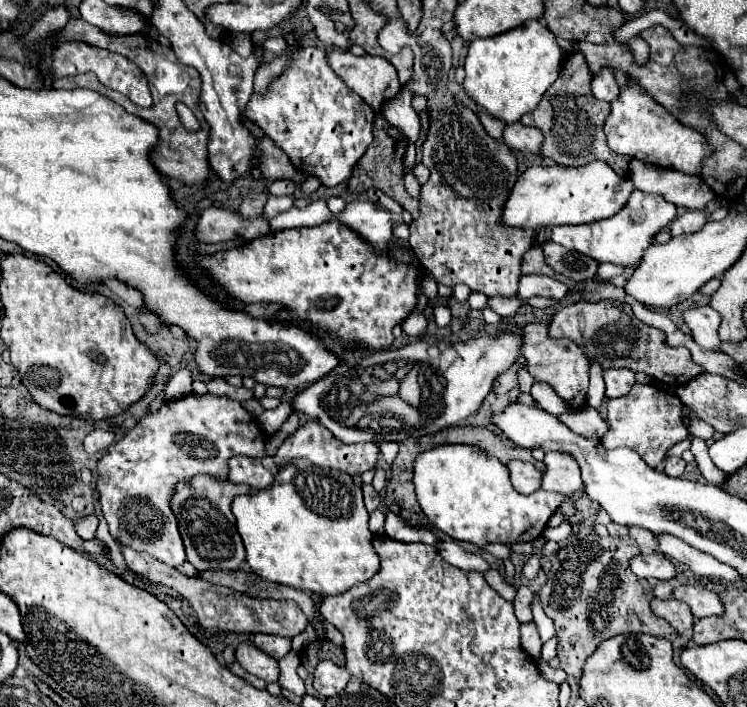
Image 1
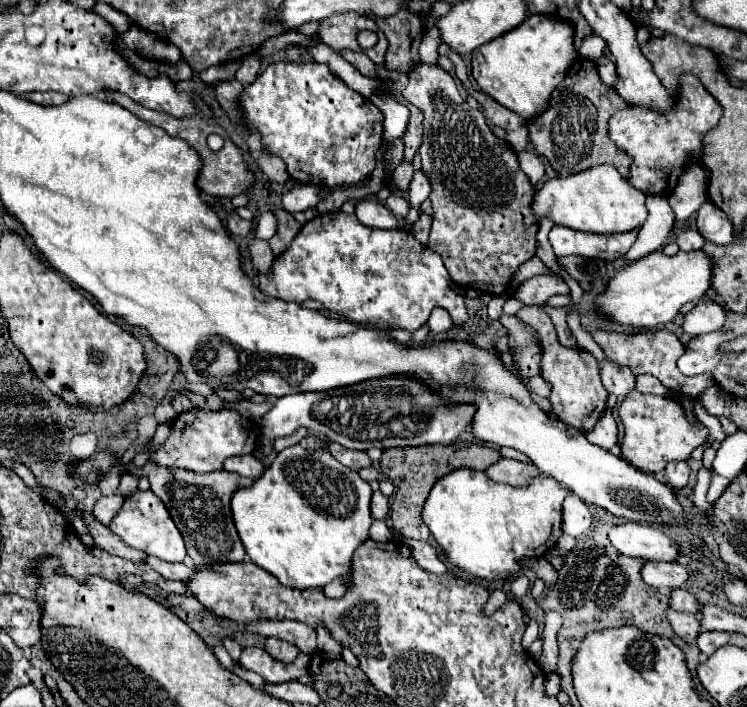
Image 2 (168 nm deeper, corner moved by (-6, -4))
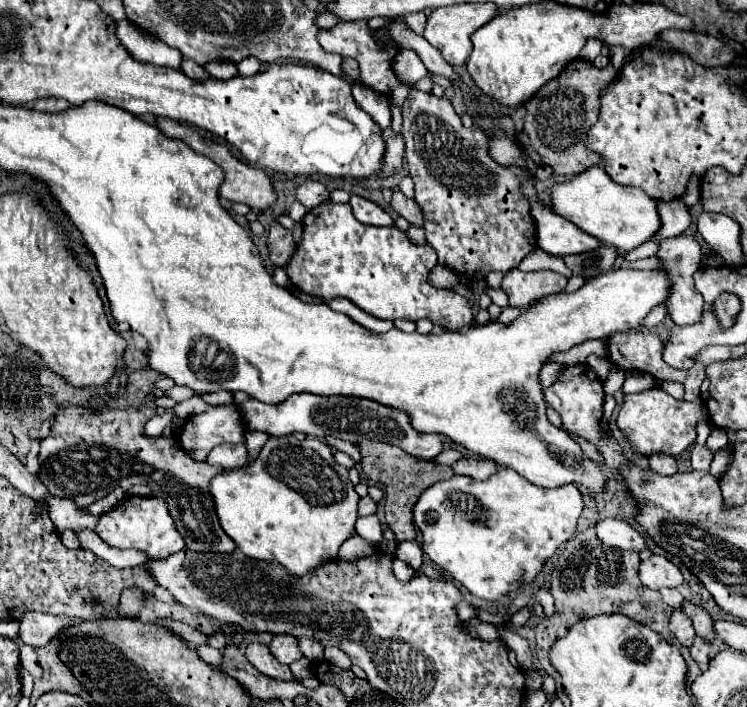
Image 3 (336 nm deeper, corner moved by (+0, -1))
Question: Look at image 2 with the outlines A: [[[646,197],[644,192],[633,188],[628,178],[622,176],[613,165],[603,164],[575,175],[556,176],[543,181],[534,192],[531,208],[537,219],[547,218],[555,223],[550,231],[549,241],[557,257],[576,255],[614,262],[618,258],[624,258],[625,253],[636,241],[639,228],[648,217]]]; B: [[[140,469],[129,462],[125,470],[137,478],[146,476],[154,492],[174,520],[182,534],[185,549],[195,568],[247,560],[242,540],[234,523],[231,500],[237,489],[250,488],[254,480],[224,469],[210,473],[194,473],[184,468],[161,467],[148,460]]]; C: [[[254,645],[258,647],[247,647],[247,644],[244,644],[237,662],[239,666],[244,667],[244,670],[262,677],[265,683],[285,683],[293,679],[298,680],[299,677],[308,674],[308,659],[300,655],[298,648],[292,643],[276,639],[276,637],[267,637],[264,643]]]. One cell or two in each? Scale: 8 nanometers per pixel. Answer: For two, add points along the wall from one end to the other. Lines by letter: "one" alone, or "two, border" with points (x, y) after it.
A: two, border (554, 224), (593, 233), (614, 233), (638, 228)
B: one
C: two, border (262, 644), (262, 647), (269, 654), (281, 662), (290, 662), (299, 654)

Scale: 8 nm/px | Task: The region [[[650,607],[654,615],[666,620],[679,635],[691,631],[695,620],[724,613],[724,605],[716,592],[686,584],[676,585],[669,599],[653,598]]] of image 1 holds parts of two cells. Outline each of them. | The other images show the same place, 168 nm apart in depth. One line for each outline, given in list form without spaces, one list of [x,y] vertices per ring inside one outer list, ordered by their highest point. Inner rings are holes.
[[[676,585],[672,597],[686,603],[695,620],[722,616],[724,613],[724,605],[718,594],[701,586]]]
[[[673,597],[665,600],[653,598],[650,607],[654,615],[666,620],[679,635],[691,631],[694,626],[695,617],[683,601]]]

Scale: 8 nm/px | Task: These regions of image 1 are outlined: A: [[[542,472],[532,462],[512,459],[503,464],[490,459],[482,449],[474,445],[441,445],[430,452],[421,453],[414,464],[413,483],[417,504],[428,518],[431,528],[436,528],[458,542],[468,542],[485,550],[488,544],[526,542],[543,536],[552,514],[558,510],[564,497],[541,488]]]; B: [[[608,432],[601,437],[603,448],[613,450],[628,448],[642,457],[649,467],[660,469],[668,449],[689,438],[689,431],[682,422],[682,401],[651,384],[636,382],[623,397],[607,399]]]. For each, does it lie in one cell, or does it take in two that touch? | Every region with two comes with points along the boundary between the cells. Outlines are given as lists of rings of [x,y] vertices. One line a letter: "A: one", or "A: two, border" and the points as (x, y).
A: two, border (505, 463), (511, 485), (519, 492), (529, 493), (540, 488)
B: one

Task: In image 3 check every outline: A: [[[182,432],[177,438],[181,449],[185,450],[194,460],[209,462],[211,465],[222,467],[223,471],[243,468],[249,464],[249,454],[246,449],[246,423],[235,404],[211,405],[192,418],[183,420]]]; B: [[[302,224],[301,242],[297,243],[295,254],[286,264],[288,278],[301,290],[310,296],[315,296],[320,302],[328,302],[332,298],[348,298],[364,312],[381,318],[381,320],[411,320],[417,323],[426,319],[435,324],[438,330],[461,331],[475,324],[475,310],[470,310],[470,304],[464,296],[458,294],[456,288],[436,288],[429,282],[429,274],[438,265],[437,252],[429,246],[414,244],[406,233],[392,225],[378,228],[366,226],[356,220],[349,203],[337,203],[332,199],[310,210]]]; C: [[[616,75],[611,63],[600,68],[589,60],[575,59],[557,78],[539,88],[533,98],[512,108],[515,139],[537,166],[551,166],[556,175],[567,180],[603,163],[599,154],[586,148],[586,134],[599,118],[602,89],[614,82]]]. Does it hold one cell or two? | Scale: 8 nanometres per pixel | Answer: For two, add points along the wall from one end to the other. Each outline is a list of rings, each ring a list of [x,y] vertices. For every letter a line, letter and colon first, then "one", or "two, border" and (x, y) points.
A: two, border (243, 442), (230, 444), (227, 441), (223, 441), (218, 443), (207, 454), (205, 461)
B: one
C: one

